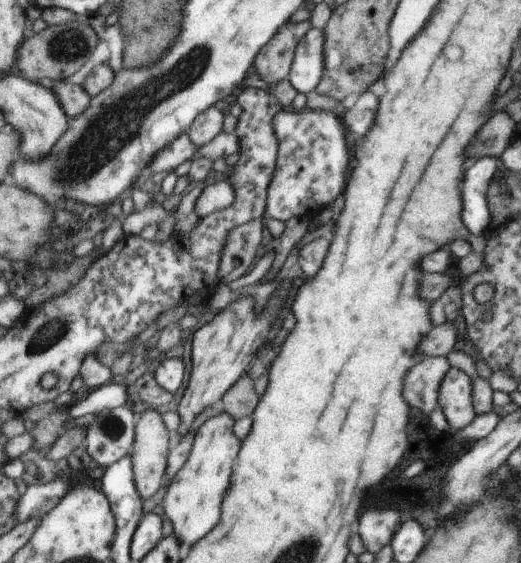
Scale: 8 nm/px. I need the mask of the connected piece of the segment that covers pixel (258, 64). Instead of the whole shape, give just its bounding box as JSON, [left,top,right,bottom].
[254,20,311,86]

